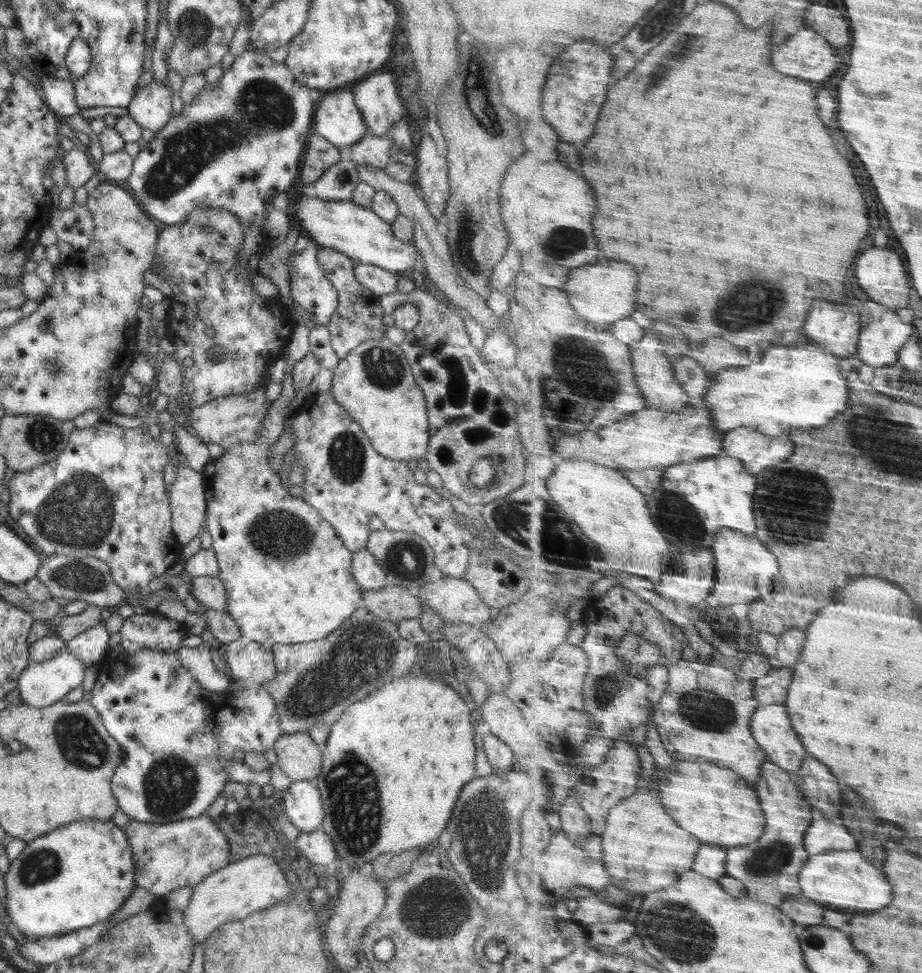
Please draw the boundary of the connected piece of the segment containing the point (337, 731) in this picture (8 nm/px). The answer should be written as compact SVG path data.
M419 666L400 679L384 684L376 692L368 694L364 700L360 700L356 704L350 704L344 710L344 714L340 716L340 720L329 726L328 739L326 739L324 746L320 747L323 758L322 769L320 775L313 782L320 789L320 798L323 802L322 805L324 805L324 814L326 814L326 818L322 822L322 828L332 838L340 858L352 868L369 867L370 862L380 854L403 853L416 848L424 850L435 844L440 834L446 828L446 822L452 815L452 808L456 805L456 798L460 795L462 786L466 782L471 782L474 778L477 778L476 763L474 763L476 747L474 746L475 727L472 727L472 722L475 720L473 707L470 704L466 704L463 697L444 679L441 679L438 675L435 678L429 676L429 673L431 672Z

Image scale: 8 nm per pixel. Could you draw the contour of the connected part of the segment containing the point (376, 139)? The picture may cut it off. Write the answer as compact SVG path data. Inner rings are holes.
M364 135L356 144L351 145L352 162L368 164L372 168L384 169L392 162L390 150L393 140L387 135Z

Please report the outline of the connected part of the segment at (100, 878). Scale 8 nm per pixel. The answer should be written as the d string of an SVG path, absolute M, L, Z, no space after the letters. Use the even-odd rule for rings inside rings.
M74 821L27 843L4 876L6 912L28 939L67 935L105 922L136 888L128 835L113 821Z

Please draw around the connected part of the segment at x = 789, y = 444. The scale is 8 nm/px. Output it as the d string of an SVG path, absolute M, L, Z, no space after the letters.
M750 427L728 431L724 441L724 454L742 459L759 476L767 468L788 461L796 452L796 444L789 434L775 437Z

